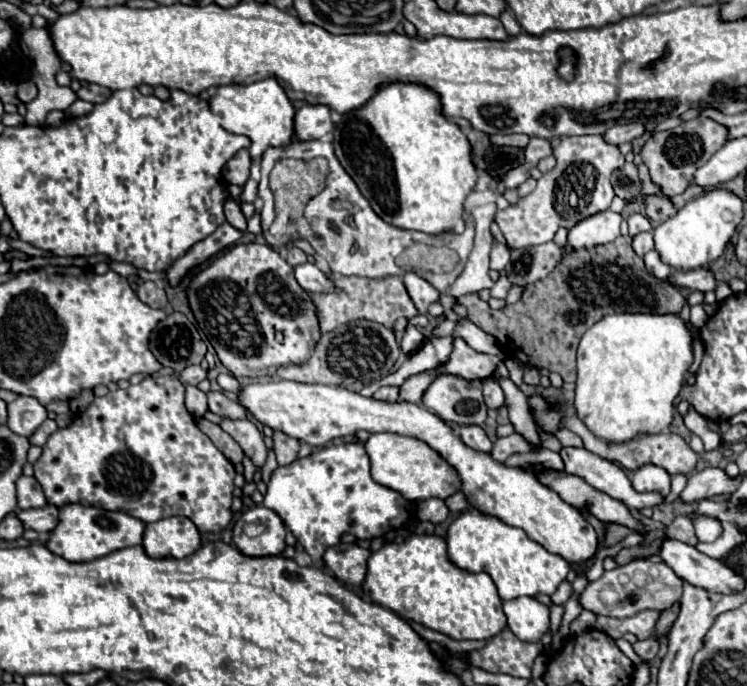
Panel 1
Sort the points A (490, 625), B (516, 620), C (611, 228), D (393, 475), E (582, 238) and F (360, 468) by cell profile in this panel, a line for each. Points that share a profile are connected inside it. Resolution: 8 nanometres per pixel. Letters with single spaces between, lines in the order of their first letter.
A
B
C E
D
F

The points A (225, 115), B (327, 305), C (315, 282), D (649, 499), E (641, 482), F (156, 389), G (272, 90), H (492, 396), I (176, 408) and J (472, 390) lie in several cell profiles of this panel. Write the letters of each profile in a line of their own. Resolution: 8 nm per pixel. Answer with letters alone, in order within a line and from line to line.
A G
B
C
D
E
F I
H
J

